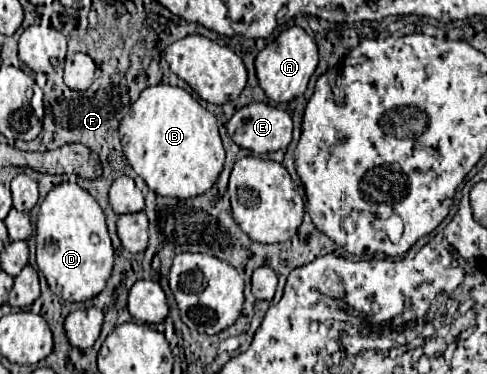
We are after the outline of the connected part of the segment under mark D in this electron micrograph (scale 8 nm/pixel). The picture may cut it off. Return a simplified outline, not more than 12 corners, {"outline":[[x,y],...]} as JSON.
{"outline":[[73,180],[45,196],[37,268],[67,302],[111,276],[105,214]]}

